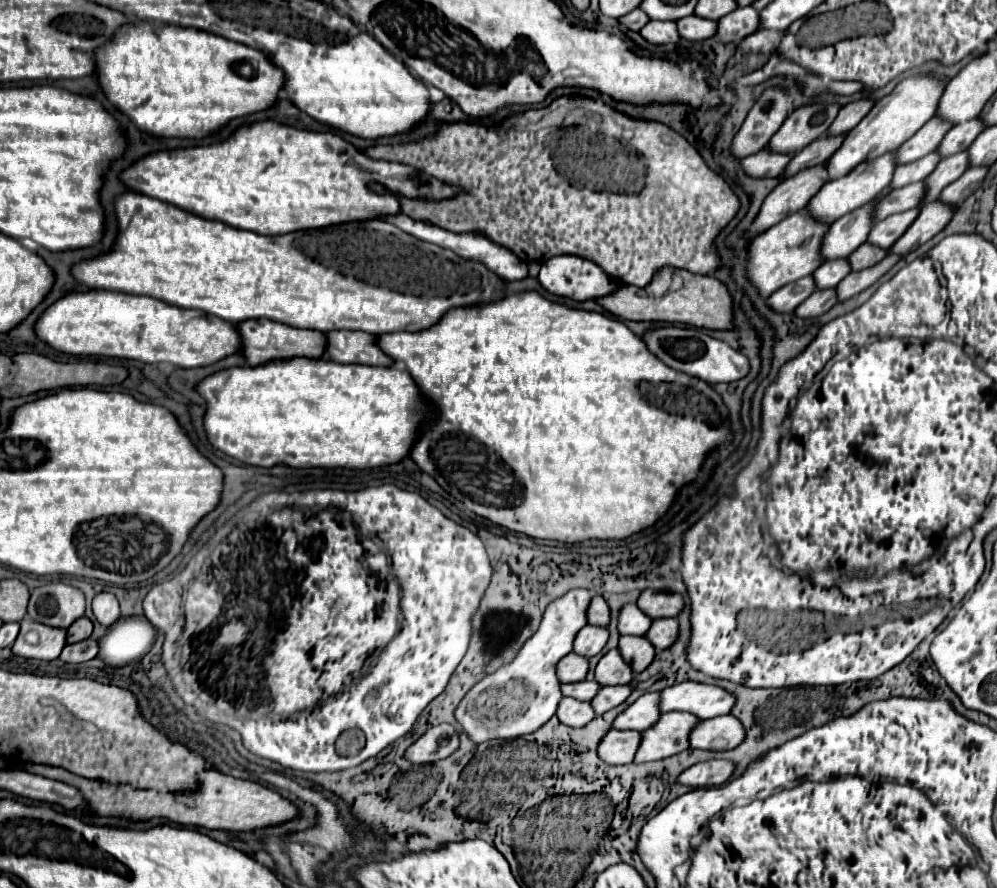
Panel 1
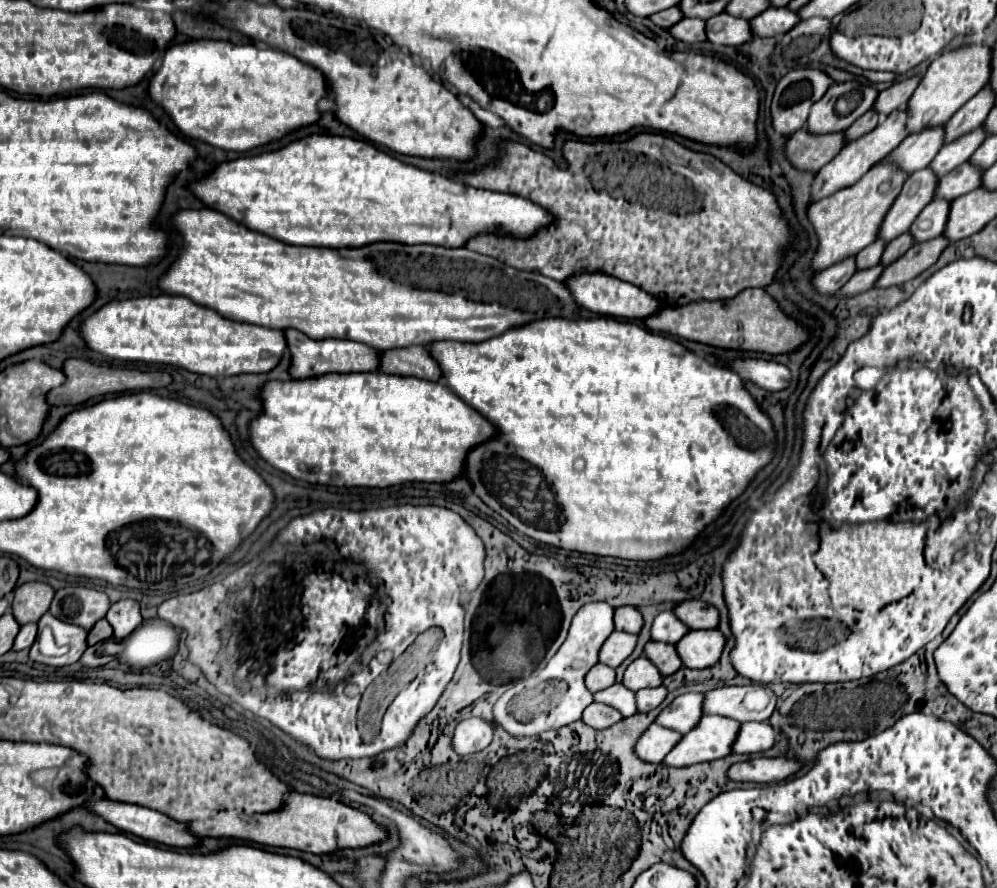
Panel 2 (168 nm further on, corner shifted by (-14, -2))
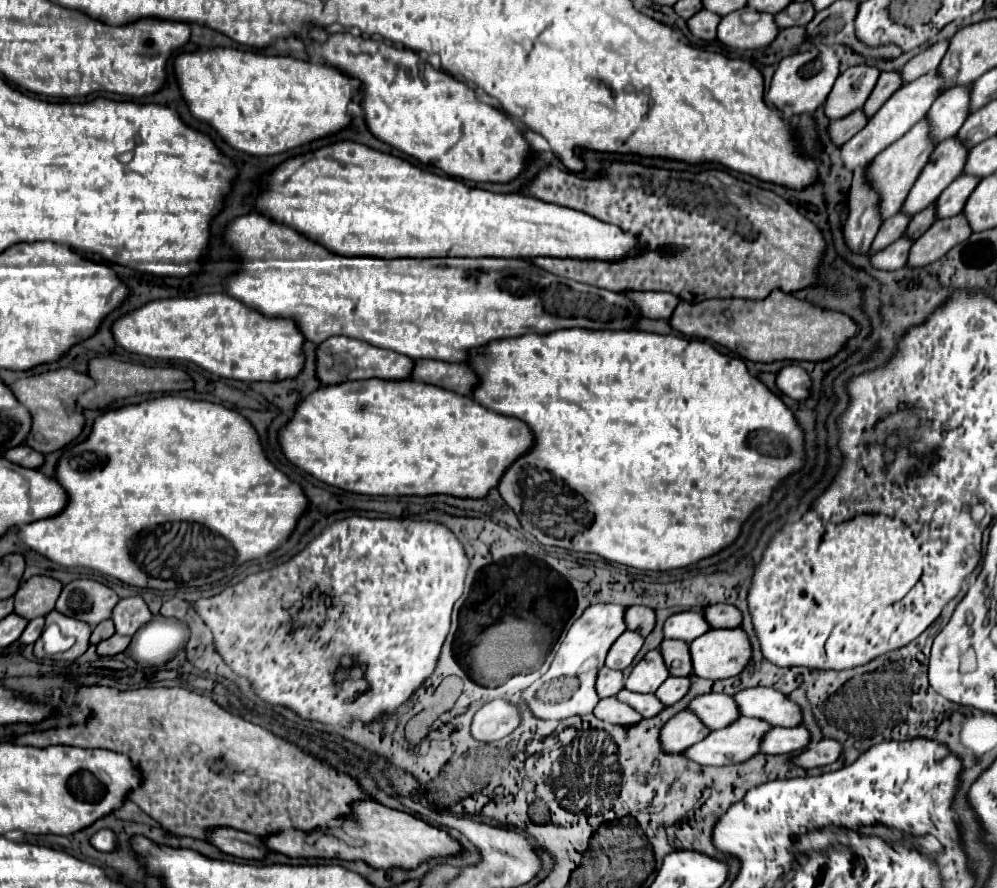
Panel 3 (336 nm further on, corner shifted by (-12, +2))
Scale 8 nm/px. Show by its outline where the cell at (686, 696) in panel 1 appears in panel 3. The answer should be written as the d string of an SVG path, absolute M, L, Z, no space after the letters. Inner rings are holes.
M764 686L744 688L732 698L738 704L740 716L760 718L772 726L786 726L786 728L798 726L802 720L798 706L774 688Z

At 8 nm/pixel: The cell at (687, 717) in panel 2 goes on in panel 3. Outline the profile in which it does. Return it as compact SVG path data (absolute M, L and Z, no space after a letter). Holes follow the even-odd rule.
M702 694L702 696L696 696L688 704L686 710L696 714L698 720L710 730L718 730L718 728L730 724L730 720L738 718L738 708L736 708L734 700L728 694Z

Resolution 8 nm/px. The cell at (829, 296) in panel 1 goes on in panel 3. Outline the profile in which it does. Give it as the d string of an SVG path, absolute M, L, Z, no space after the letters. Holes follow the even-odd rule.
M900 238L894 244L890 244L888 248L876 252L870 256L870 264L876 270L900 270L906 266L906 258L908 258L908 250L912 246L912 240Z

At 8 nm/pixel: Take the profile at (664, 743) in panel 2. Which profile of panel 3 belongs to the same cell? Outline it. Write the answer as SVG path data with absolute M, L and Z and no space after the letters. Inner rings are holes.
M684 710L684 712L678 712L660 728L658 742L664 752L670 752L670 754L682 752L682 748L688 748L690 744L696 744L698 740L702 740L706 732L710 730L704 728L704 724L700 724L700 720L696 720L692 712Z

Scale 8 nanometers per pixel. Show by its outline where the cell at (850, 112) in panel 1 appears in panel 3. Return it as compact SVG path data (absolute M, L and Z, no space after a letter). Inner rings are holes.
M948 40L946 42L938 42L934 46L930 46L928 50L922 50L918 56L914 56L900 72L902 76L902 84L910 84L914 80L918 80L924 74L932 74L936 72L942 56L948 50Z

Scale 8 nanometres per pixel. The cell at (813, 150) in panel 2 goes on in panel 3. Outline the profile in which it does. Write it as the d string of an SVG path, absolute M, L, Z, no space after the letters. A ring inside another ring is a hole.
M852 112L850 116L842 118L842 120L834 120L828 126L828 134L832 138L834 146L842 146L844 142L848 142L858 130L862 130L866 126L868 118L862 112Z

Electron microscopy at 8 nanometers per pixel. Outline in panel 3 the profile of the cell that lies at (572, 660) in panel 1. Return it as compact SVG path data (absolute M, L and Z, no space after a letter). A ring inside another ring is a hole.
M606 666L598 672L598 678L596 678L596 692L598 692L600 698L614 696L618 690L622 690L622 686L624 686L622 672L610 670L610 668L606 668Z

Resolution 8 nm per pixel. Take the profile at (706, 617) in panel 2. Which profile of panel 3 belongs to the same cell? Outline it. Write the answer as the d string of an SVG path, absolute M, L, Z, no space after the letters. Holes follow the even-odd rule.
M712 604L704 608L704 618L712 628L736 628L742 622L742 614L730 604Z

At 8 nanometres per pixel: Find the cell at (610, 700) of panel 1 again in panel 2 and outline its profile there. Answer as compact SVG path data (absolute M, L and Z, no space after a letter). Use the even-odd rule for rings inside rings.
M658 686L658 688L644 688L640 692L636 692L636 702L638 702L638 712L650 712L652 708L660 706L666 698L666 688Z

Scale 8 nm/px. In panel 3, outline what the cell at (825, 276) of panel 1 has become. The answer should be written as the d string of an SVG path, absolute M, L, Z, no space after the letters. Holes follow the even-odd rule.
M902 212L896 214L896 216L892 216L890 220L886 220L880 226L880 230L878 230L878 234L876 234L874 242L872 242L872 252L880 252L886 246L890 246L892 242L896 242L902 236L902 232L906 230L908 222L910 222L910 218L906 214L902 214Z

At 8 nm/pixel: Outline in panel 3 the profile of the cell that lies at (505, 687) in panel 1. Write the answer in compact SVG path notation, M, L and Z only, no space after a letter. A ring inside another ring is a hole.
M592 604L570 626L548 672L532 682L526 690L522 690L520 702L532 716L540 720L564 720L570 716L584 716L594 710L594 704L600 700L594 690L594 680L598 670L604 666L604 658L610 646L626 630L624 610L624 606L616 604Z

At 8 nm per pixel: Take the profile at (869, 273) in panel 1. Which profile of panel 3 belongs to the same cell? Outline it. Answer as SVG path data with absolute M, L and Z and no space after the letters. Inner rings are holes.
M954 216L946 220L936 220L910 248L908 254L908 268L922 268L930 262L940 260L950 248L960 244L972 234L970 226L966 224L966 218Z

